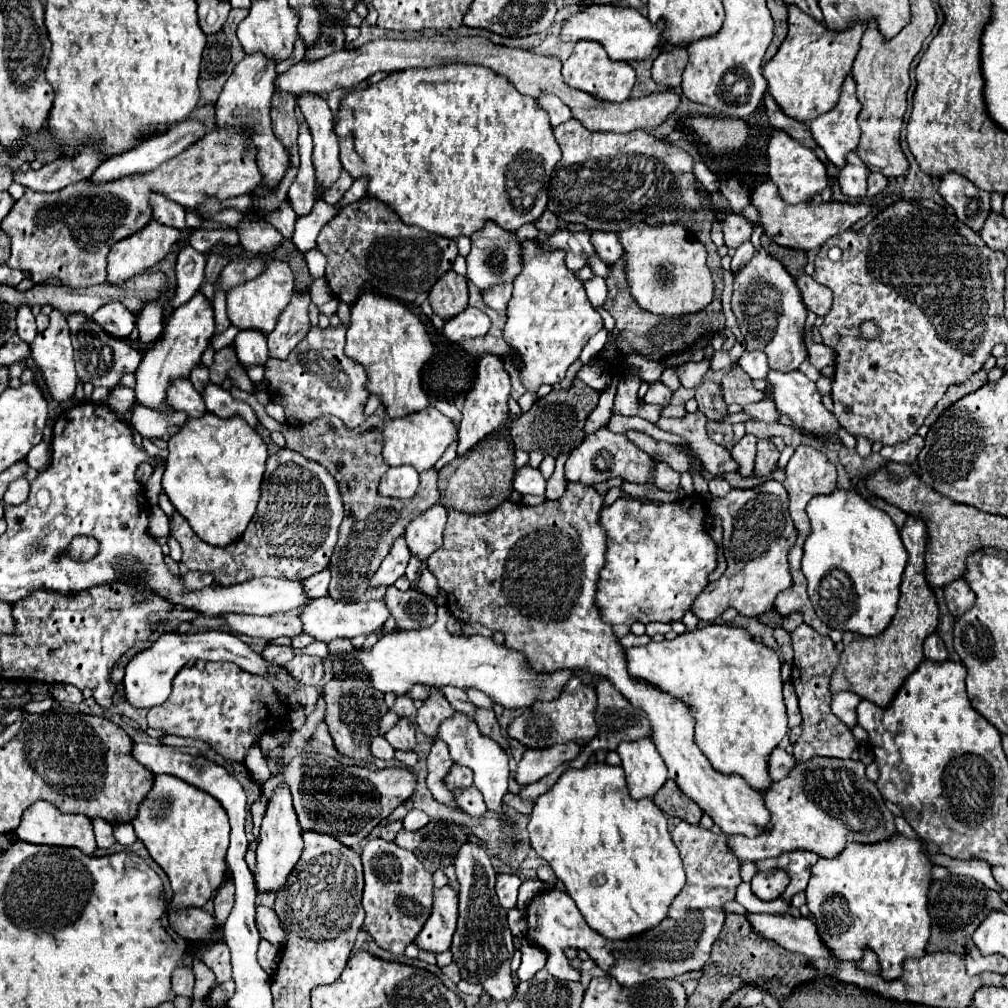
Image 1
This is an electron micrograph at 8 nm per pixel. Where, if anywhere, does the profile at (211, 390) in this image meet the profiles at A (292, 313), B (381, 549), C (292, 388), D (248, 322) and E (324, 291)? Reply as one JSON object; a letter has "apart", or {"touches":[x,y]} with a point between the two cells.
{"A":"apart","B":{"touches":[247,404]},"C":"apart","D":"apart","E":"apart"}

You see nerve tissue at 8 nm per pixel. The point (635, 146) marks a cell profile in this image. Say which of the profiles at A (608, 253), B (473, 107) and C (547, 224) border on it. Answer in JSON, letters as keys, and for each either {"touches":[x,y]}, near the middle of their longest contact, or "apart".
{"A":{"touches":[604,231]},"B":{"touches":[555,165]},"C":{"touches":[553,214]}}

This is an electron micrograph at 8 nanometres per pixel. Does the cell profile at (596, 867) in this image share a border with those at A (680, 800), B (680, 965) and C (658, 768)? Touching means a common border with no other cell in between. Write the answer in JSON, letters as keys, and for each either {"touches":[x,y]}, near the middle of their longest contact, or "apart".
{"A":{"touches":[659,807]},"B":{"touches":[646,928]},"C":{"touches":[629,789]}}

